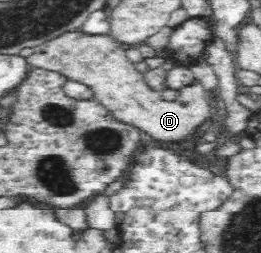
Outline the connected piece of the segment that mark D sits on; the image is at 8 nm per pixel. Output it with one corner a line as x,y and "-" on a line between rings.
73,31
36,46
25,62
29,68
58,72
71,81
88,86
94,92
95,100
111,113
115,121
145,132
155,142
165,146
191,142
197,128
211,118
214,109
201,94
193,92
193,87
181,91
180,100
163,100
162,91
150,88
143,74
135,69
134,62
125,59
124,53
124,47
109,34
87,36

